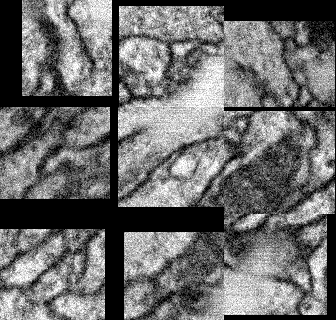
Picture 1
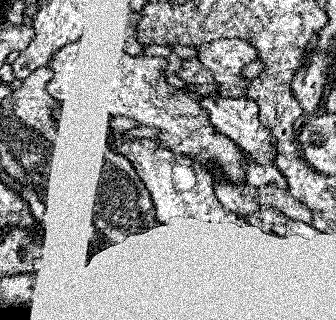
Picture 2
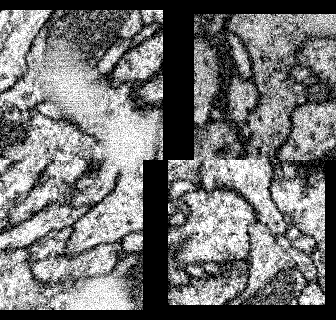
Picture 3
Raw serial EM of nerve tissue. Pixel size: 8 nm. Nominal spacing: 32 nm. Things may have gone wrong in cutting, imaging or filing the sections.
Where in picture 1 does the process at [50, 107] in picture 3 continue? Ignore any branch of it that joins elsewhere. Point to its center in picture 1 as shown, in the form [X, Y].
[224, 254]

